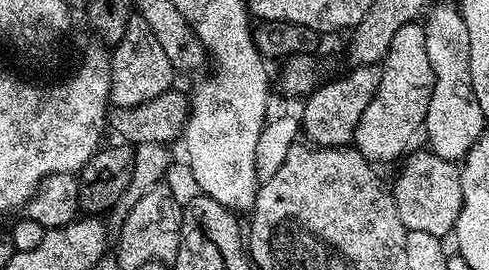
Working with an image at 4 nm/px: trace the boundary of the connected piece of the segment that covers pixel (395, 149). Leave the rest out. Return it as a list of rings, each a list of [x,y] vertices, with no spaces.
[[[414,21],[402,26],[389,45],[388,54],[382,59],[381,85],[377,85],[373,101],[369,101],[368,108],[361,115],[353,140],[354,150],[360,151],[372,165],[391,163],[395,158],[398,160],[412,146],[410,143],[414,141],[415,134],[418,131],[420,134],[427,122],[427,110],[435,85],[435,66],[429,61],[429,53],[425,49],[426,36],[427,28],[422,22]]]

